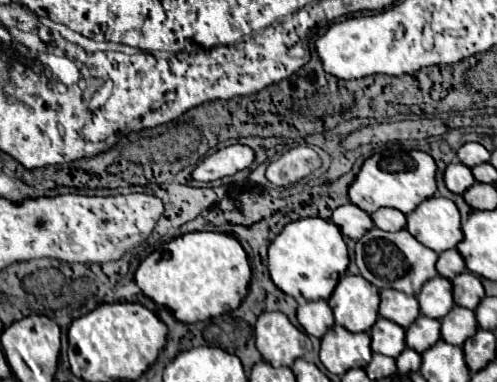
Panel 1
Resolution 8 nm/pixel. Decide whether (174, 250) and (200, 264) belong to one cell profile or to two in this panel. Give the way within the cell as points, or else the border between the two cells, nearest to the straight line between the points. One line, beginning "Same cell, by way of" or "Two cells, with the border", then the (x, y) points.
Same cell, by way of (186, 261)

